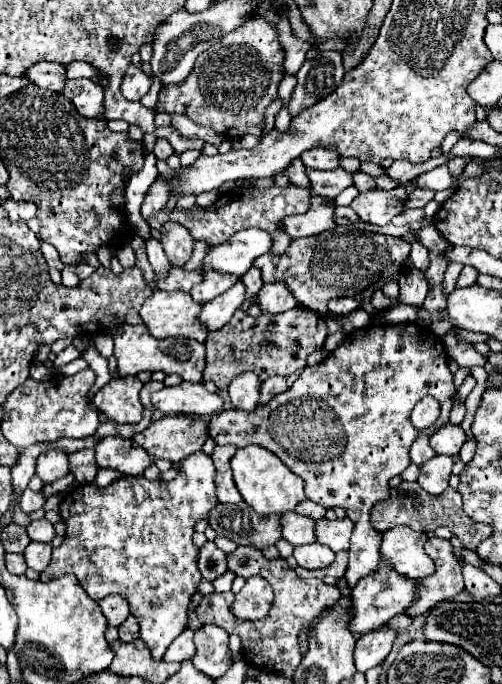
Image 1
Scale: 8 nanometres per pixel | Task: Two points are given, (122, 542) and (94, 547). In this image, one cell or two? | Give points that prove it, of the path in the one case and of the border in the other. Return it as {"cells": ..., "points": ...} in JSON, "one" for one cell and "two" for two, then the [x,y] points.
{"cells":"one","points":[[92,545]]}

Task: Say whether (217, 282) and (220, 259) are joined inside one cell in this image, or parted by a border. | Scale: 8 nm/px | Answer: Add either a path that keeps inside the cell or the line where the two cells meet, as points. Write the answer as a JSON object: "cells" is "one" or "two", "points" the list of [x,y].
{"cells":"two","points":[[202,271],[219,271],[220,273],[234,274],[241,278]]}

